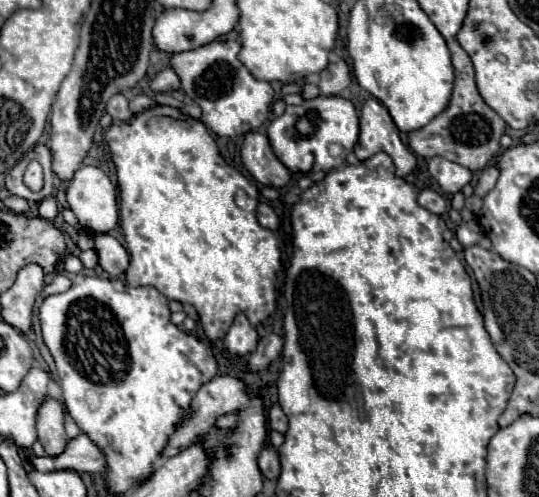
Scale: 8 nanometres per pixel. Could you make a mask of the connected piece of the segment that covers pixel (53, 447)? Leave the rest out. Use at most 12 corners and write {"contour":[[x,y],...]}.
{"contour":[[47,397],[37,413],[45,455],[65,451],[63,407]]}

